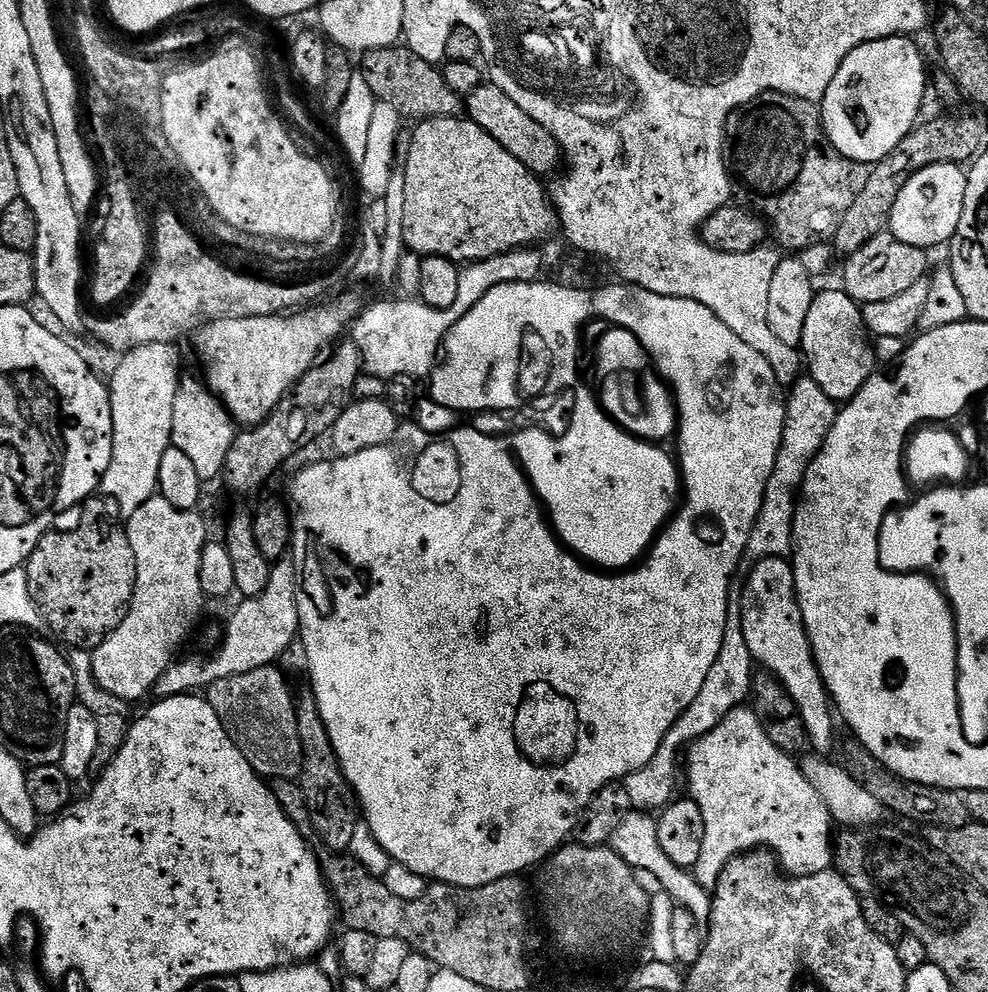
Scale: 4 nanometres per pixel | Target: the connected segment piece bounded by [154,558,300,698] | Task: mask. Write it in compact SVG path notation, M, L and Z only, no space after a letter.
M285 558L277 560L272 564L270 582L266 582L266 590L262 594L251 598L241 599L240 605L236 608L236 613L228 620L228 633L224 636L224 641L220 644L220 649L213 654L209 660L199 660L192 656L189 660L177 659L164 672L162 678L158 678L154 692L157 697L183 696L195 693L197 690L207 690L211 684L218 682L222 678L230 678L234 674L250 674L250 670L267 668L277 663L276 659L291 646L297 643L300 636L300 615L298 614L298 594L300 593L300 578L297 565L291 564L291 559Z

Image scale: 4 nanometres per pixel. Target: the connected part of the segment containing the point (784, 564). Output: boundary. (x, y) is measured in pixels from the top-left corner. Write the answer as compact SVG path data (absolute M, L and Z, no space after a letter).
M777 558L757 560L751 567L752 573L739 593L742 598L742 634L746 634L746 646L750 646L753 661L763 671L771 672L780 680L790 698L794 698L808 731L811 747L817 753L827 753L827 748L832 744L833 713L830 711L828 688L820 676L810 638L806 634L792 565L787 559Z

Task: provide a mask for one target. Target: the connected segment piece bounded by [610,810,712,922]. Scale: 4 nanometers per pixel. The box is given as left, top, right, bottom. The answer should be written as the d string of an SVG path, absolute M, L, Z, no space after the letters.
M635 810L629 812L626 822L622 822L622 826L618 826L610 847L637 873L645 872L646 875L653 876L660 883L661 890L668 892L670 899L676 900L672 902L681 908L690 910L690 914L697 922L706 922L710 918L712 909L709 889L701 886L689 869L679 868L674 866L674 862L670 862L670 857L662 850L662 842L658 840L656 821L657 817L647 812Z

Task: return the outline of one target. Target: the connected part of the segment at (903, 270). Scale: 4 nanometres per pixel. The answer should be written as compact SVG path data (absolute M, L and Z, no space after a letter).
M891 232L872 238L845 261L844 284L842 290L857 304L882 302L910 290L915 282L925 279L930 268L927 251L908 243L902 243Z

